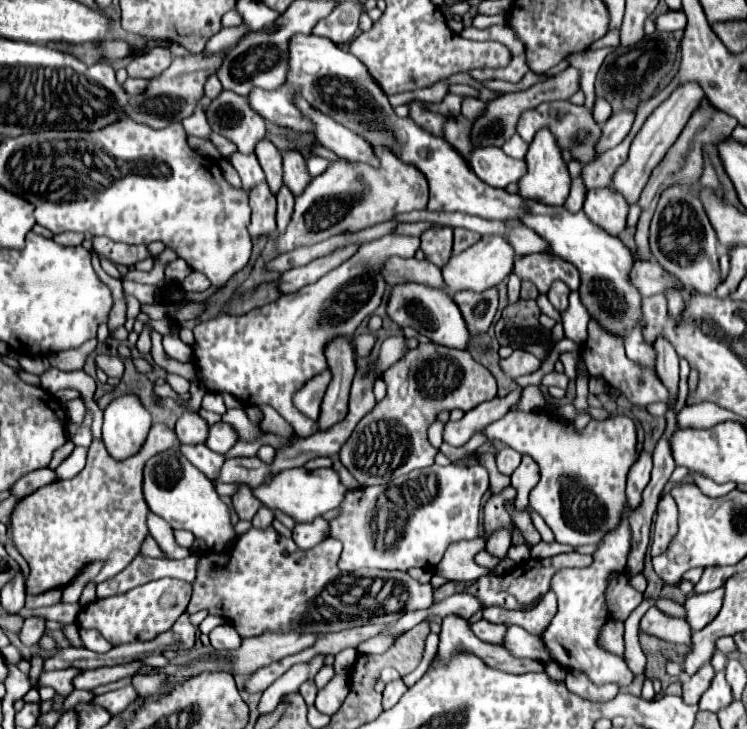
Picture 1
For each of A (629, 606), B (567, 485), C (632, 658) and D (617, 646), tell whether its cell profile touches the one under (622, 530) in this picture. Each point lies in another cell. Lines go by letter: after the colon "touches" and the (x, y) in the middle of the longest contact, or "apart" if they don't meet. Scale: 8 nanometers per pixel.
A: touches (606, 593)
B: touches (614, 527)
C: touches (628, 666)
D: touches (602, 644)

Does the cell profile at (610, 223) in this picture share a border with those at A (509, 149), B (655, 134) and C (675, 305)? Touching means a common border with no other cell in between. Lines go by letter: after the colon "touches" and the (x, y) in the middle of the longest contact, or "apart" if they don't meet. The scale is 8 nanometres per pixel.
A: apart
B: touches (619, 194)
C: apart

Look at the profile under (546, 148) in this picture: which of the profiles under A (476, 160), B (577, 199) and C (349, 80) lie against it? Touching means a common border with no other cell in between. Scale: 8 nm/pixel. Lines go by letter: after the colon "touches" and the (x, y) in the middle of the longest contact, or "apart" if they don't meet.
A: touches (524, 170)
B: touches (567, 194)
C: touches (520, 198)

